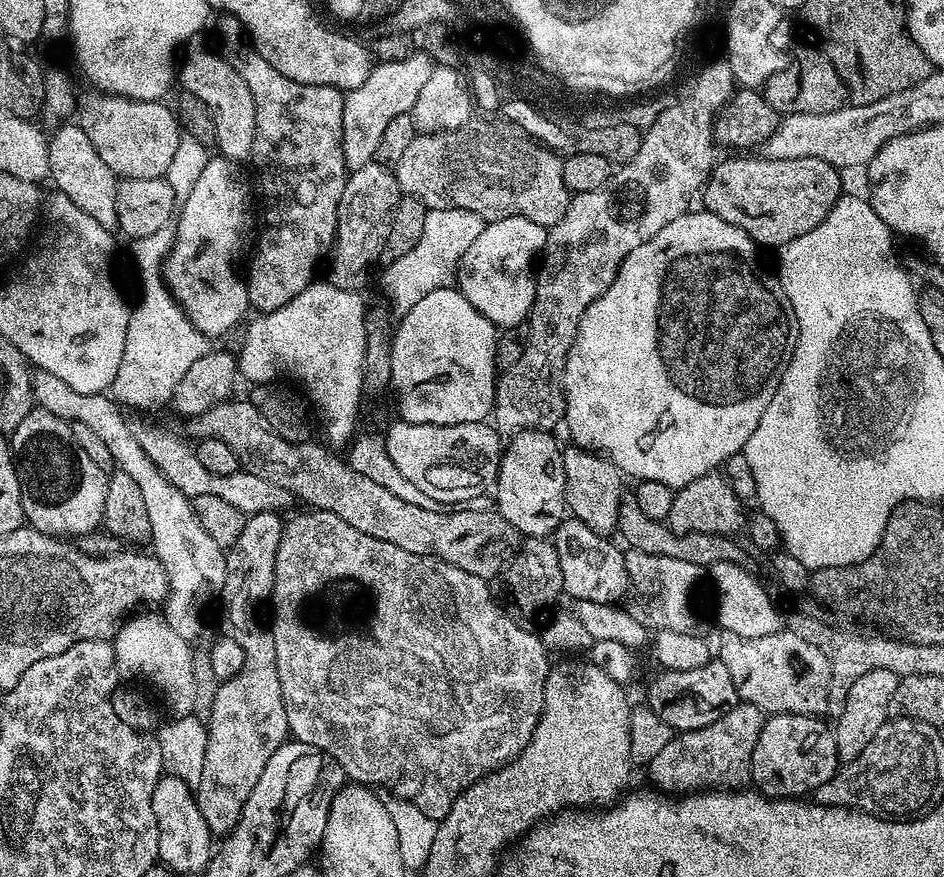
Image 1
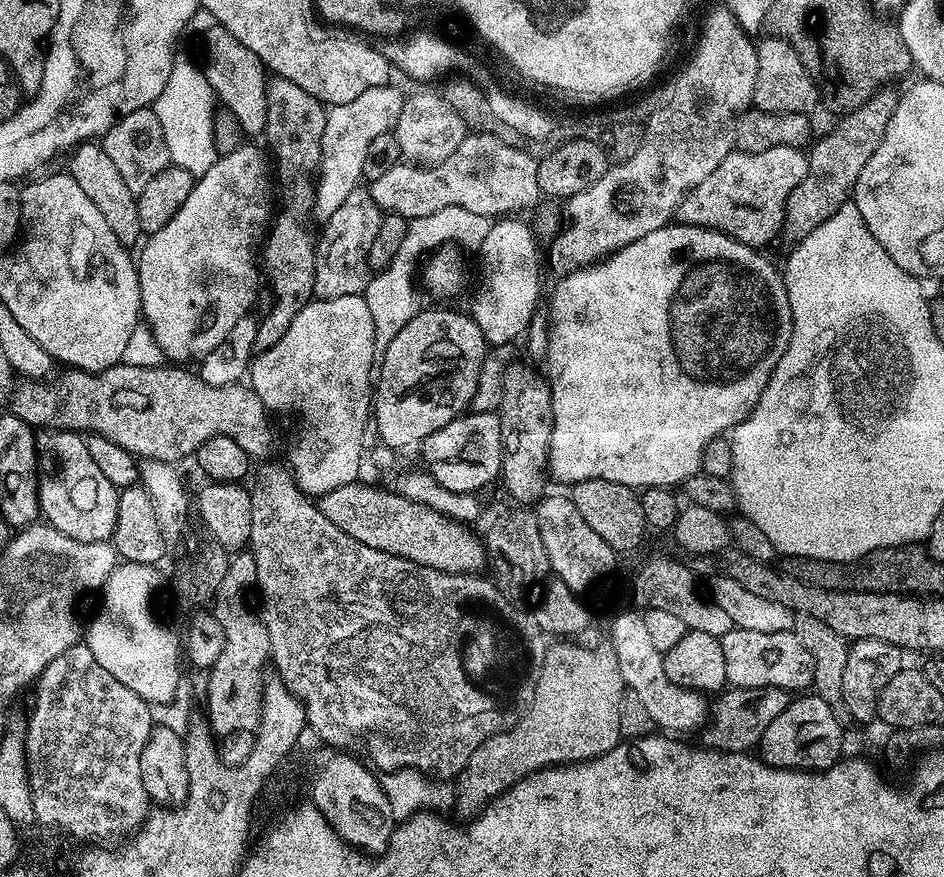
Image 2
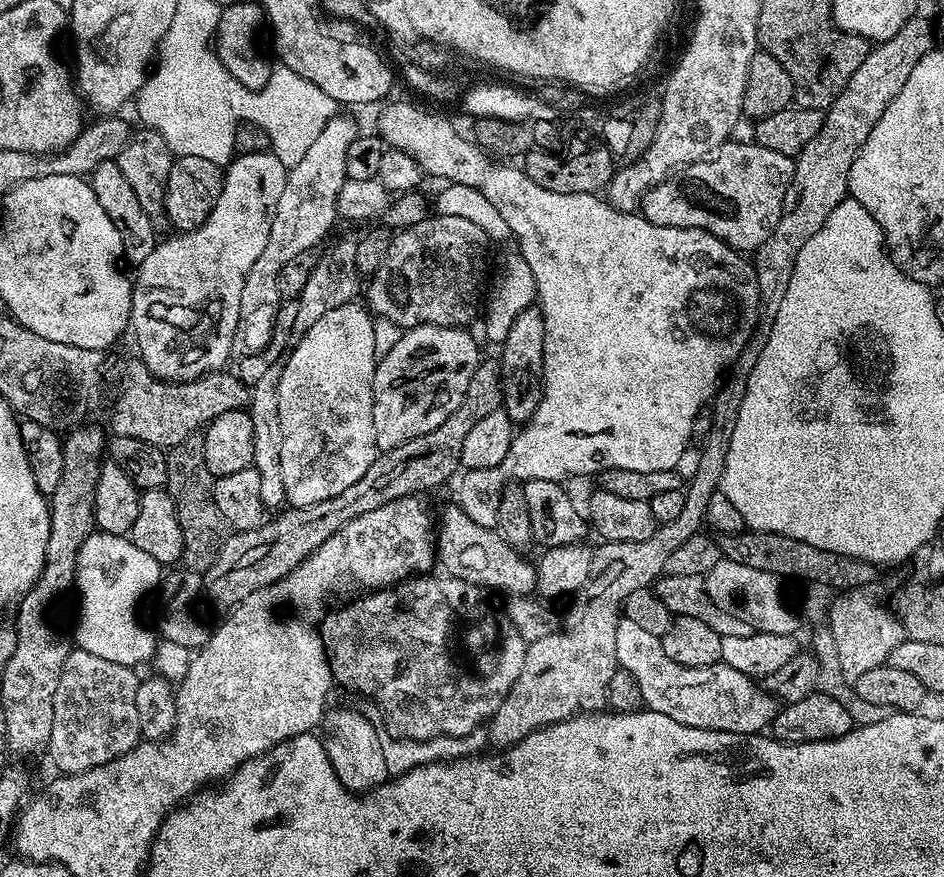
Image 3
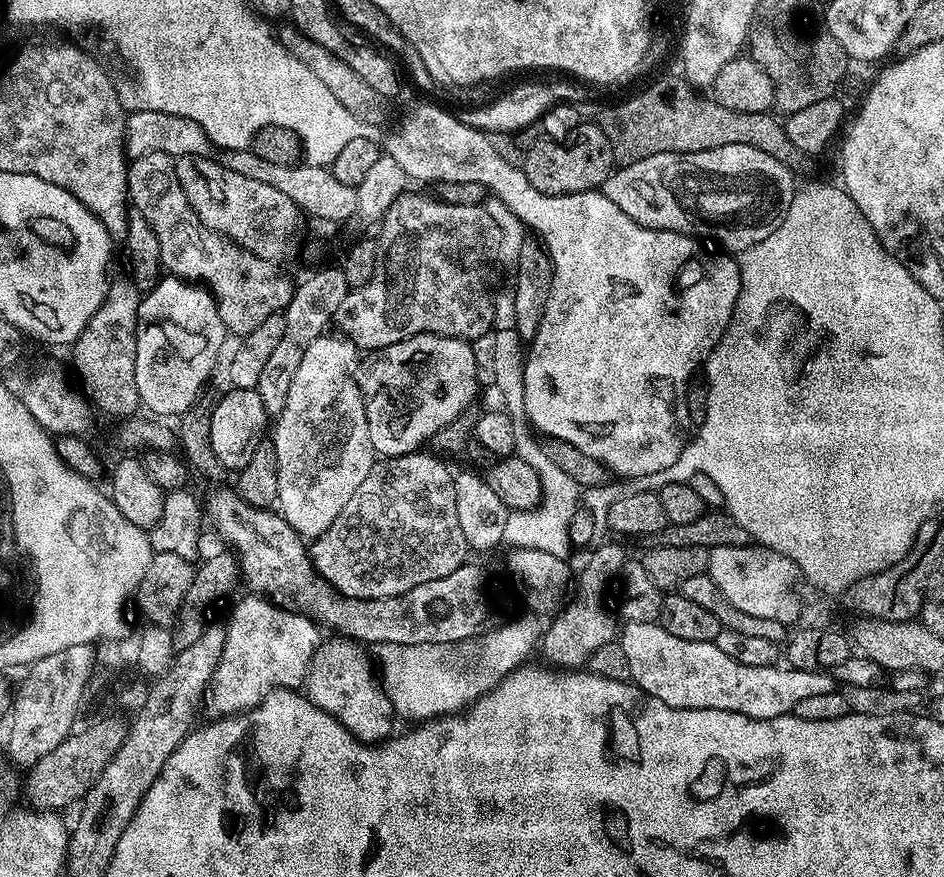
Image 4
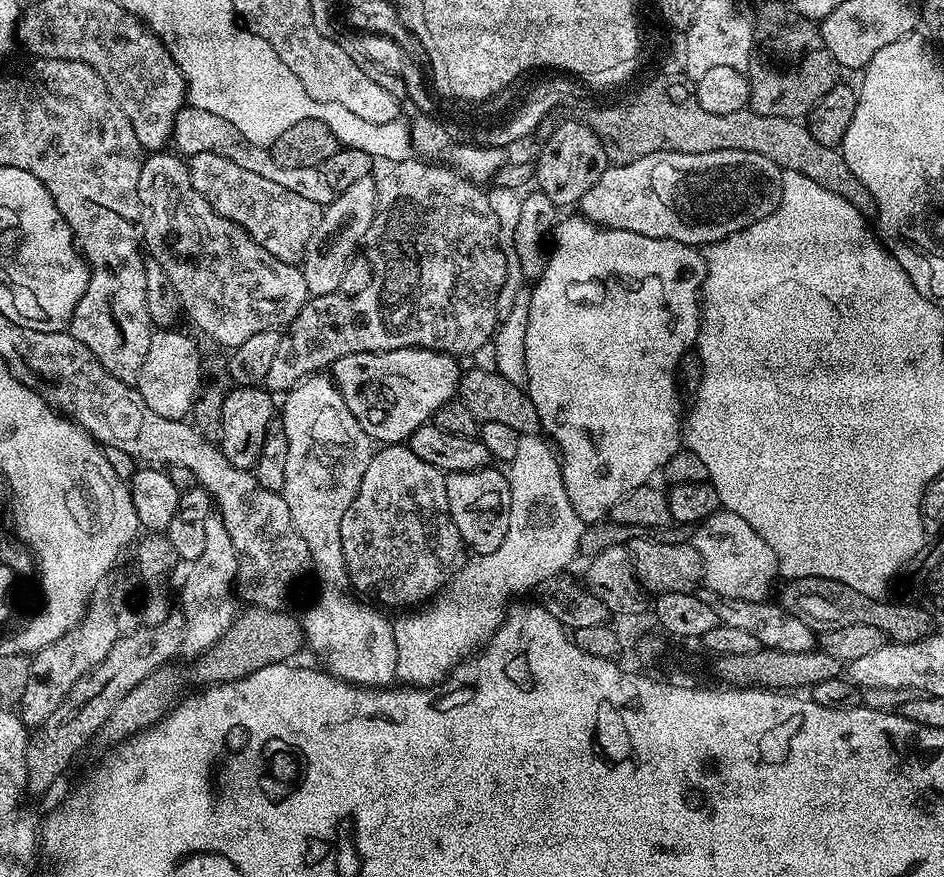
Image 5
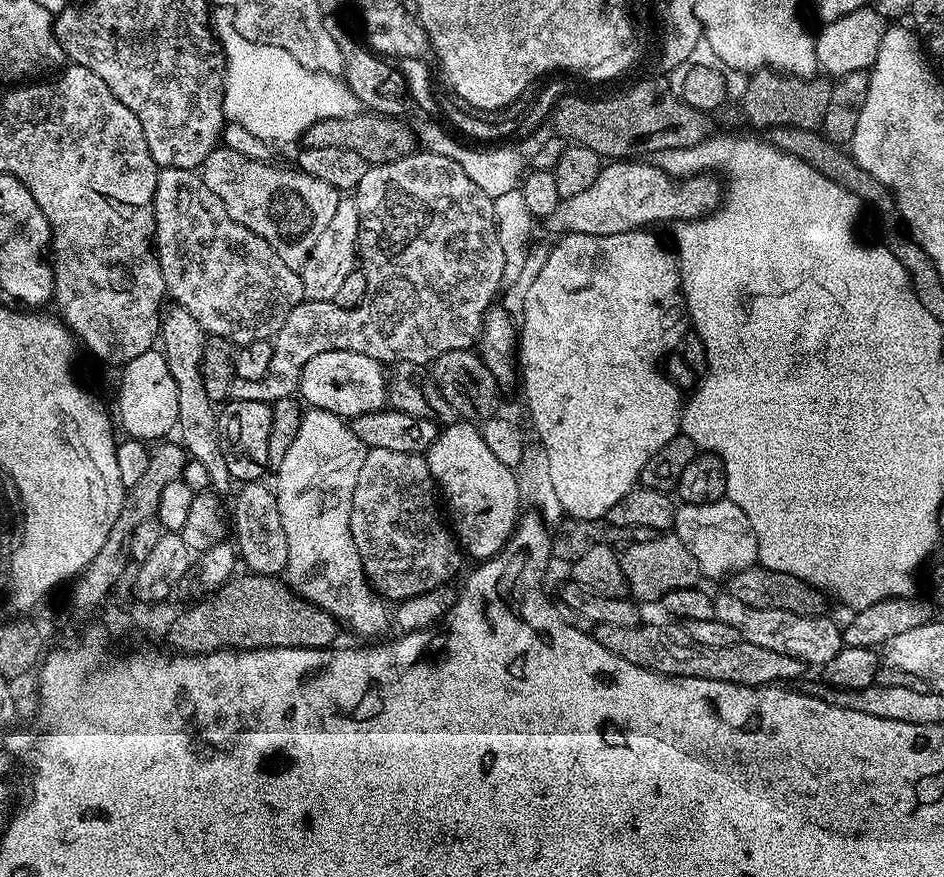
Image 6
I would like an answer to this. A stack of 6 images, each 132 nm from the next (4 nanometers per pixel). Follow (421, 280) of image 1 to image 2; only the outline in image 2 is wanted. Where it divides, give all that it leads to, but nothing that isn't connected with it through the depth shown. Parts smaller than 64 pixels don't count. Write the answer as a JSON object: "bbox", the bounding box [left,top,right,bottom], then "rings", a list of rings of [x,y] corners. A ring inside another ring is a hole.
{"bbox":[362,206,493,370],"rings":[[[446,206],[446,210],[437,210],[434,214],[426,214],[426,218],[414,218],[408,221],[406,238],[398,245],[398,254],[390,258],[390,266],[379,269],[369,279],[366,290],[362,293],[366,306],[370,306],[370,318],[374,318],[374,362],[373,369],[379,370],[386,358],[386,346],[394,342],[398,330],[410,322],[422,311],[420,304],[421,289],[412,285],[412,279],[417,279],[422,258],[443,244],[478,246],[490,234],[493,221],[482,214],[470,214],[470,210],[462,210],[462,206]]]}

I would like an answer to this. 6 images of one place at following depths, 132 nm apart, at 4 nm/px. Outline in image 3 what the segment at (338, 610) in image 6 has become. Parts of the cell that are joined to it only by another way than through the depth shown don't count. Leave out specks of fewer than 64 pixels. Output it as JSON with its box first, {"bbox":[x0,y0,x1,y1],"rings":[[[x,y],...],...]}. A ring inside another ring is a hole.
{"bbox":[276,302,389,794],"rings":[[[360,302],[338,306],[338,310],[330,310],[328,313],[322,314],[322,318],[318,318],[318,322],[314,322],[314,326],[310,326],[310,330],[302,333],[299,337],[300,341],[297,339],[291,345],[290,351],[280,368],[280,377],[276,383],[276,389],[278,390],[278,418],[282,425],[282,486],[284,487],[285,501],[293,508],[314,506],[314,502],[326,502],[326,498],[334,498],[338,494],[342,494],[342,490],[354,486],[354,482],[358,482],[358,478],[362,478],[362,474],[366,474],[366,470],[370,470],[370,466],[376,460],[378,449],[376,447],[376,427],[374,426],[372,383],[374,382],[378,357],[374,354],[373,319],[373,313]],[[352,708],[329,711],[323,728],[325,733],[323,732],[322,739],[330,764],[334,766],[334,772],[349,792],[368,794],[389,779],[384,751],[379,745],[379,732],[367,715],[363,716]]]}

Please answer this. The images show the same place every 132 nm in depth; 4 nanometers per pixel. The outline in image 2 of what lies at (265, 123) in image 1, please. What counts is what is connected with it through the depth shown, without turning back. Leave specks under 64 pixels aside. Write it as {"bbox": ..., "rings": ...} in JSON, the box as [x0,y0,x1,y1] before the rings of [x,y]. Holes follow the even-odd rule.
{"bbox":[256,76,328,353],"rings":[[[272,76],[268,80],[266,90],[266,126],[264,127],[263,139],[268,139],[272,147],[271,159],[274,161],[274,176],[280,179],[280,196],[278,192],[278,211],[271,221],[266,232],[266,239],[262,244],[262,272],[266,277],[267,287],[273,292],[273,305],[270,310],[259,317],[256,325],[256,352],[261,353],[270,350],[274,342],[282,339],[282,334],[290,330],[290,322],[298,318],[302,309],[314,298],[314,266],[316,265],[317,233],[312,233],[314,217],[312,207],[316,197],[316,181],[314,179],[320,166],[320,139],[322,130],[326,130],[326,118],[328,108],[314,94],[306,94],[302,86],[294,86],[281,76]]]}

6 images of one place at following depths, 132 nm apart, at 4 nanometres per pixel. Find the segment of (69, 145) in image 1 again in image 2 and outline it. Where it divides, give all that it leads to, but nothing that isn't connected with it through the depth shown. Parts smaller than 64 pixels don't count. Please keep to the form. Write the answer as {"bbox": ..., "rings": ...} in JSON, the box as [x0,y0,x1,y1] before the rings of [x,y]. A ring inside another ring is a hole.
{"bbox":[67,142,141,246],"rings":[[[85,142],[71,149],[68,160],[67,175],[78,182],[78,187],[84,191],[86,198],[90,198],[95,215],[104,219],[104,228],[114,230],[114,238],[126,246],[132,246],[136,239],[141,239],[140,223],[138,222],[137,193],[126,186],[122,174],[114,166],[114,161],[106,155],[106,150],[99,143]]]}

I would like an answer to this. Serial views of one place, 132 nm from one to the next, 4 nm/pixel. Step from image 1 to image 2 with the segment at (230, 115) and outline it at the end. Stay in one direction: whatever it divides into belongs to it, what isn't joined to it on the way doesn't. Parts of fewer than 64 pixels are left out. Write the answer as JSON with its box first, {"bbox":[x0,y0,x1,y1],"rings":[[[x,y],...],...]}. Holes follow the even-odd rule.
{"bbox":[202,23,268,137],"rings":[[[213,23],[212,27],[203,33],[203,36],[202,67],[204,76],[216,94],[217,101],[230,114],[234,114],[245,137],[259,137],[266,126],[268,80],[264,63],[250,50],[246,50],[246,46],[242,46],[242,42],[238,42],[238,38],[234,38],[234,34],[230,34],[230,30],[226,30],[221,24]]]}

